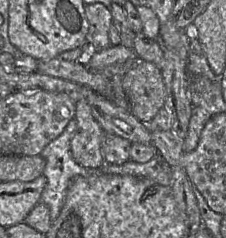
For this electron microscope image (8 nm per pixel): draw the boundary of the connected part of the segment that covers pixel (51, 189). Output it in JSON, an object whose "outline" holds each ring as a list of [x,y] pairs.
{"outline":[[[74,117],[69,121],[64,131],[47,144],[40,153],[46,162],[43,176],[47,180],[41,193],[40,202],[49,208],[52,222],[60,214],[73,179],[92,172],[76,163],[72,157],[70,142],[76,126],[77,121]]]}

